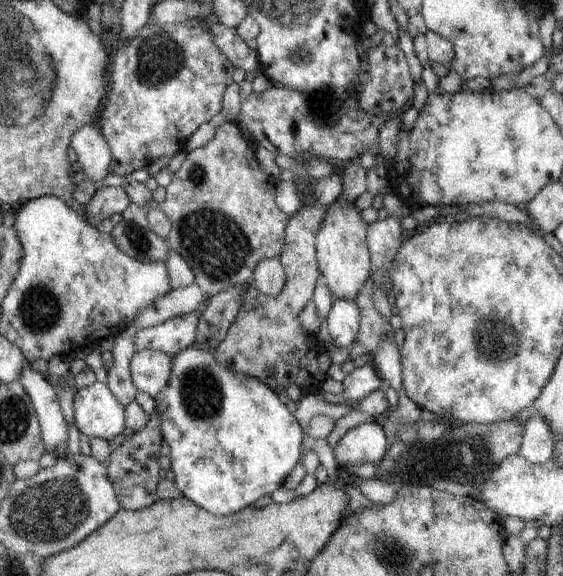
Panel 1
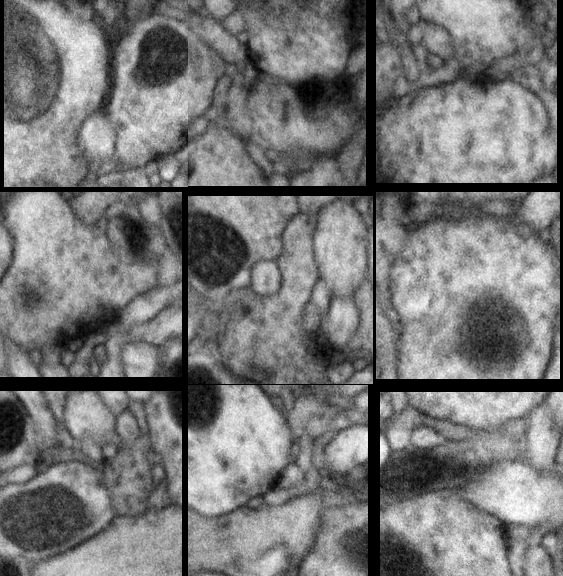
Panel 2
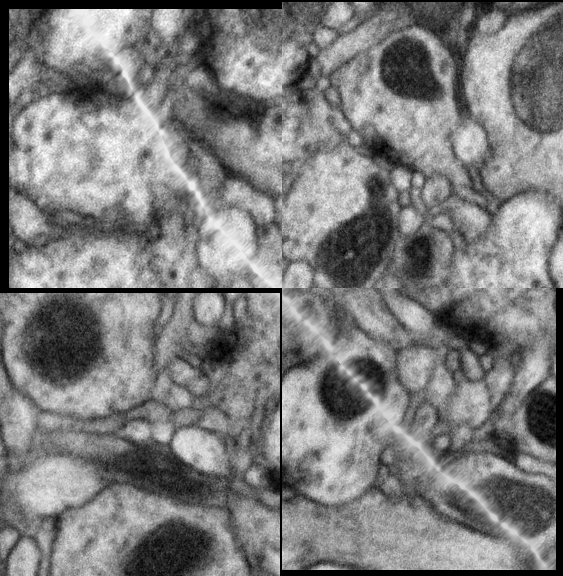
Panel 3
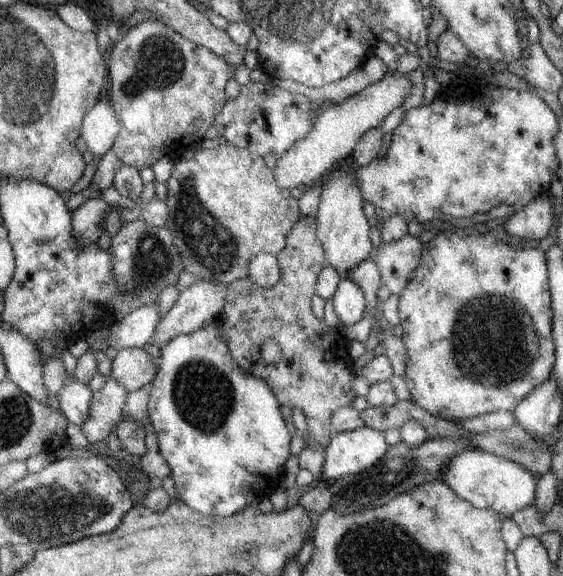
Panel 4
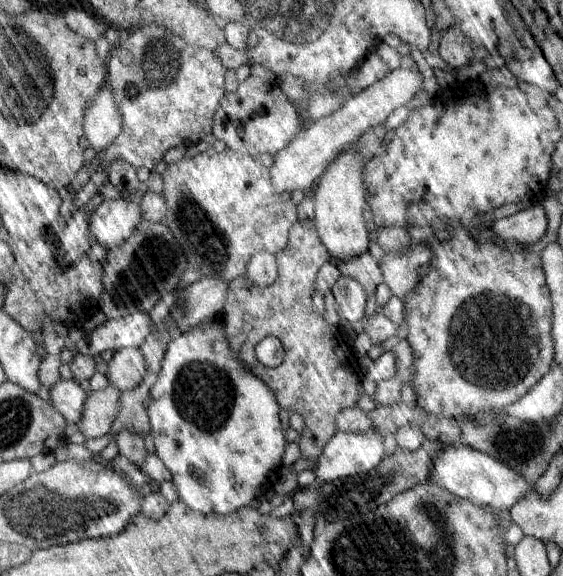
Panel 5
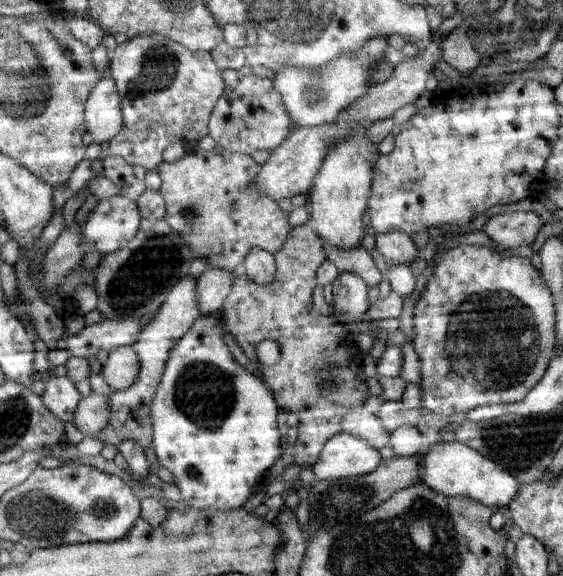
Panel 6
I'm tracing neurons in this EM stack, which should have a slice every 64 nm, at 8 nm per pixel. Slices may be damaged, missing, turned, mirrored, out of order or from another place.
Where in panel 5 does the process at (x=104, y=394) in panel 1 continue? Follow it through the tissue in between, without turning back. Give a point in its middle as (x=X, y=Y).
(x=67, y=395)

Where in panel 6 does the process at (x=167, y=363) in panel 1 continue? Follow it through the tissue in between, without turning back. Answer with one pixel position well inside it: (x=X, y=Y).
(x=120, y=370)

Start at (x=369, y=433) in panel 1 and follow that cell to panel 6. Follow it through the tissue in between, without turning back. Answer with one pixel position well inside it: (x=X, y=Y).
(x=345, y=457)

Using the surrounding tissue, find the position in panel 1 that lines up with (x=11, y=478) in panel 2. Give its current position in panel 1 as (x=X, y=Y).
(x=17, y=471)

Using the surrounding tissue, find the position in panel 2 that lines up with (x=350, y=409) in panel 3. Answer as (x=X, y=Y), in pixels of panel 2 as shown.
(x=193, y=420)

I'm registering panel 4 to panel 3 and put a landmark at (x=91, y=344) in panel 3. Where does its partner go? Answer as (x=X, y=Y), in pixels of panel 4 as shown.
(x=465, y=344)

